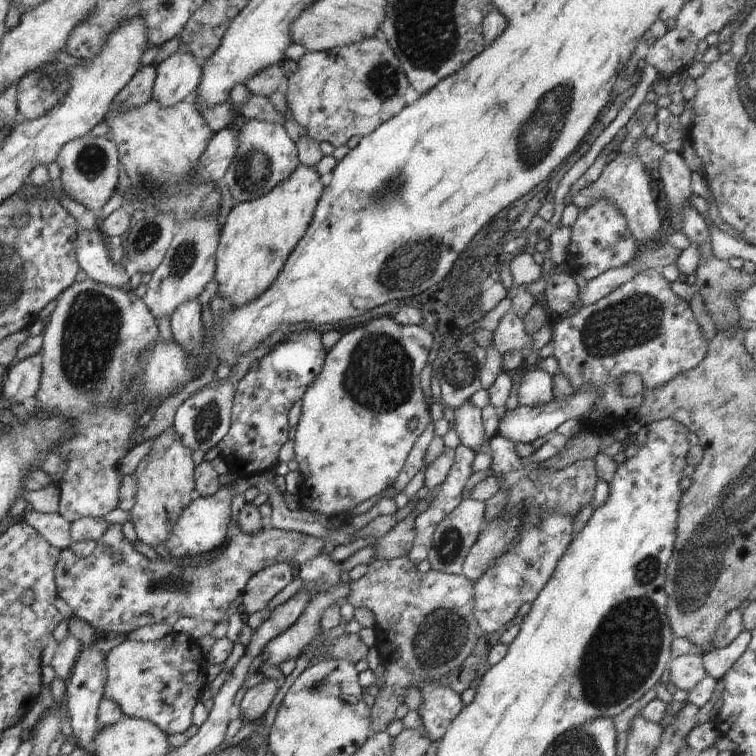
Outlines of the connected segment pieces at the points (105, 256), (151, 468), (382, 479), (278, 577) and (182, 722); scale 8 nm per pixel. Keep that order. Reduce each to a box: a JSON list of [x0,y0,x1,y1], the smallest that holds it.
[[74,228,130,289],[130,428,195,548],[294,318,433,519],[242,562,295,616],[103,633,208,735]]

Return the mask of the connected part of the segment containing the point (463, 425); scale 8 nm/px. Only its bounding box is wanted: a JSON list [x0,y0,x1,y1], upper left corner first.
[452,398,490,454]

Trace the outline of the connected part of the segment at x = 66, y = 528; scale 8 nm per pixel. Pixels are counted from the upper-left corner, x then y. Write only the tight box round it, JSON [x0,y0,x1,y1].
[22,510,72,551]

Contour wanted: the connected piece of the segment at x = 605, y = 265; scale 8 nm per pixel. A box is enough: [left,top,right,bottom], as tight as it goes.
[568,198,642,279]

